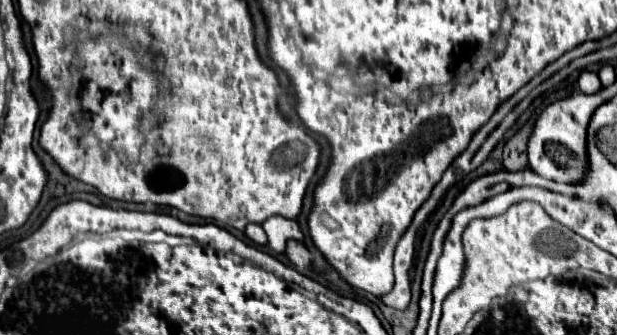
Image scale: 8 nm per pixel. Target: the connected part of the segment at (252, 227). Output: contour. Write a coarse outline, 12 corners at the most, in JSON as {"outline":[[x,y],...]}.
{"outline":[[249,223],[245,229],[253,243],[265,245],[267,235],[257,223]]}

